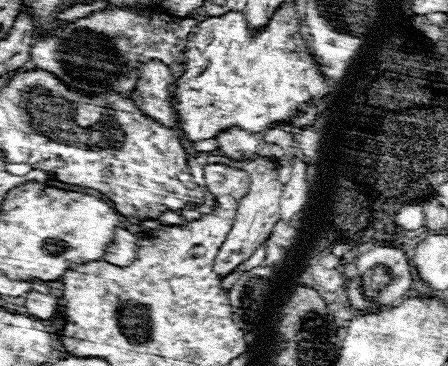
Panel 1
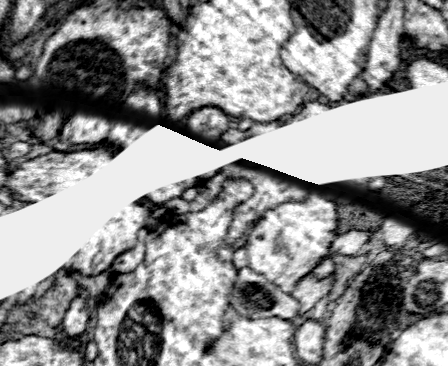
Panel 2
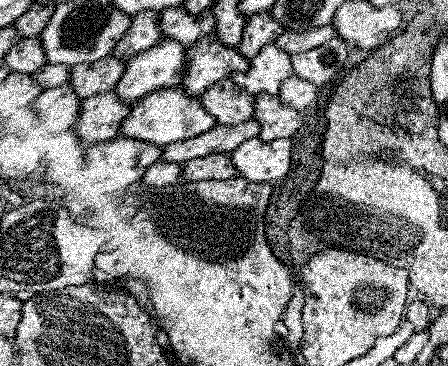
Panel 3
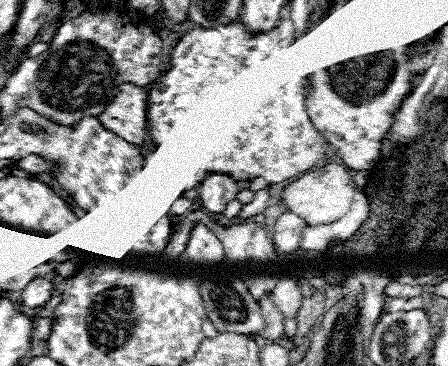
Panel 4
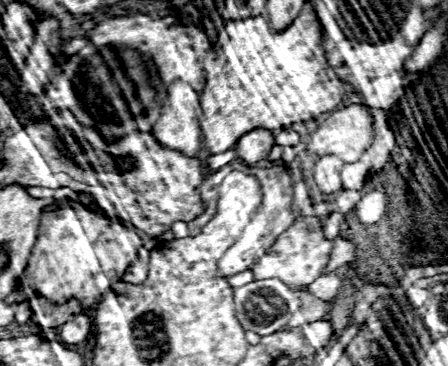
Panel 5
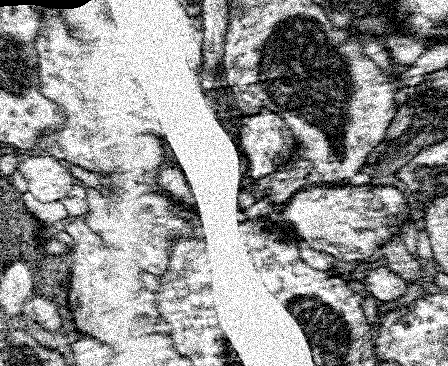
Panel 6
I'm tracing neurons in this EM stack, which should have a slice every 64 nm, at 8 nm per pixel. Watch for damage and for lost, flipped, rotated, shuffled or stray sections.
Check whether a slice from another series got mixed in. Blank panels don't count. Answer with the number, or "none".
3

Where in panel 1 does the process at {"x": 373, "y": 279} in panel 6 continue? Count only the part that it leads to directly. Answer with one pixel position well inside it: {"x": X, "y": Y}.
{"x": 41, "y": 306}

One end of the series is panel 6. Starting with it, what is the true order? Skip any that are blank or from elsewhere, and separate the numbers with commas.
6, 2, 4, 5, 1

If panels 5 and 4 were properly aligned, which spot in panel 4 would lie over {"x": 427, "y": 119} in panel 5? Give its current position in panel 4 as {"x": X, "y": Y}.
{"x": 407, "y": 191}

